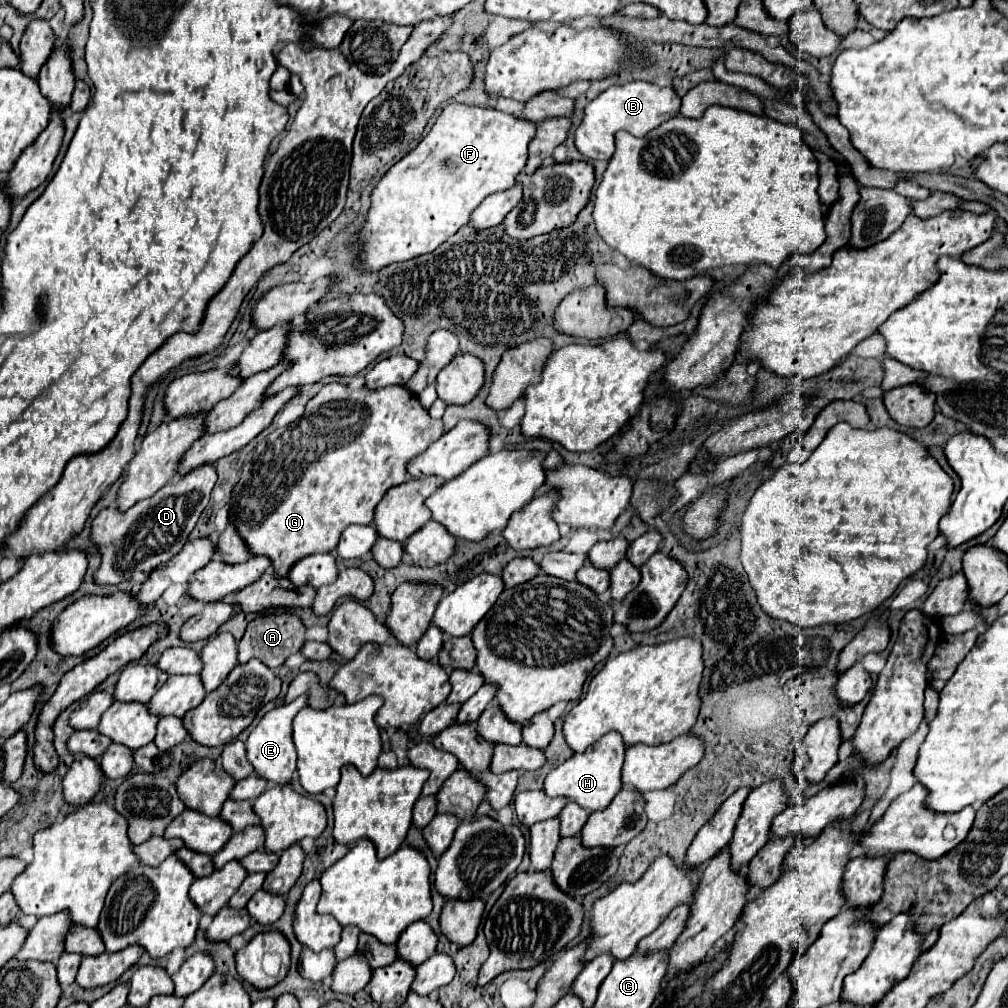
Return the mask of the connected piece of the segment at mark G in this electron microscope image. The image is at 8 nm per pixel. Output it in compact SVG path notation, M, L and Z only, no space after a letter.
M337 382L327 384L327 386L323 386L319 390L319 394L315 398L311 398L307 402L305 412L303 412L303 416L299 420L295 420L289 426L273 430L269 436L265 436L255 446L255 452L253 452L251 460L243 464L241 478L239 478L237 488L235 488L235 500L231 500L229 520L235 526L235 530L239 532L239 536L243 538L249 554L251 556L267 556L271 560L271 572L273 572L273 576L287 578L287 574L293 568L293 564L299 562L301 558L317 554L317 552L333 552L335 546L337 546L337 542L339 542L339 538L341 538L341 532L345 530L345 526L349 526L349 524L369 526L373 522L373 510L381 502L381 498L385 496L385 492L389 488L399 486L401 482L409 480L407 462L413 456L425 452L433 442L437 442L441 438L441 434L443 434L443 422L441 420L433 420L429 416L429 412L419 404L417 396L411 394L409 390L405 390L405 386L387 386L387 388L381 388L381 390L365 390L365 386L363 386L359 390L349 390L347 386L337 384Z

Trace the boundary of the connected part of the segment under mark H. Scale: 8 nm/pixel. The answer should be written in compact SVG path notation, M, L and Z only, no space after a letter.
M605 734L599 742L589 746L585 754L573 754L569 760L553 768L547 778L543 792L549 798L563 796L569 802L579 804L587 812L599 812L609 806L613 796L621 790L621 762L625 758L625 744L621 742L619 734Z

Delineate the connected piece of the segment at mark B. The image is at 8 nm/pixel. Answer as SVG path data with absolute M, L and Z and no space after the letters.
M627 82L623 86L611 86L601 92L589 106L585 106L585 116L575 130L575 148L589 160L609 160L615 150L615 132L625 130L637 138L645 136L649 130L657 128L661 122L679 114L681 98L675 90L659 88L649 82Z

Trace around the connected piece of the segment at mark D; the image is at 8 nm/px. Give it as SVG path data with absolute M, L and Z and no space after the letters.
M203 466L203 468L193 470L193 474L187 474L187 476L181 476L177 480L169 482L167 486L157 490L157 494L137 502L127 512L119 512L117 508L101 510L99 516L91 522L91 534L89 534L91 542L97 546L97 550L101 554L101 564L99 564L97 572L93 574L93 582L99 584L99 586L121 584L121 582L131 580L133 572L151 572L151 570L159 568L161 564L169 562L173 558L173 554L179 554L181 548L187 544L189 534L193 532L203 508L207 506L209 494L211 494L215 482L217 482L215 468L213 466Z

